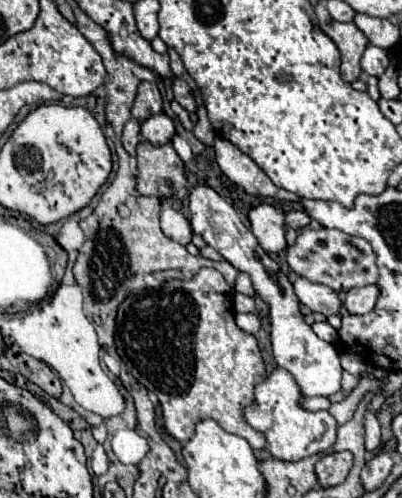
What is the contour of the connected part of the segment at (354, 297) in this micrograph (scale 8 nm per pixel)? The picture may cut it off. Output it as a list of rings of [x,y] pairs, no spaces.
[[[373,284],[363,288],[351,288],[343,298],[343,306],[347,308],[349,314],[367,314],[375,308],[377,296],[379,296],[379,288]]]

